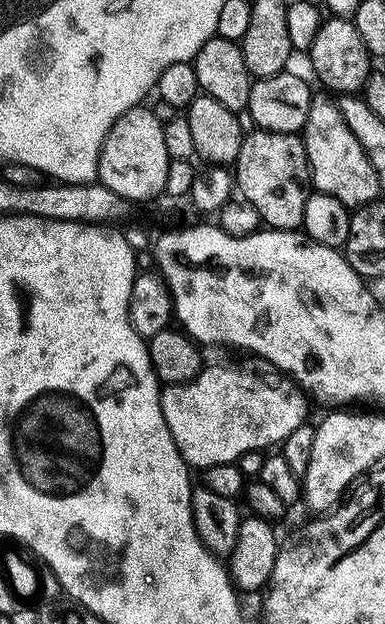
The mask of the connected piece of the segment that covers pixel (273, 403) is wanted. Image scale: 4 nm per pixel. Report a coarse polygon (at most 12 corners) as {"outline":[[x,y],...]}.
{"outline":[[206,366],[159,391],[190,468],[236,464],[306,426],[296,383]]}

